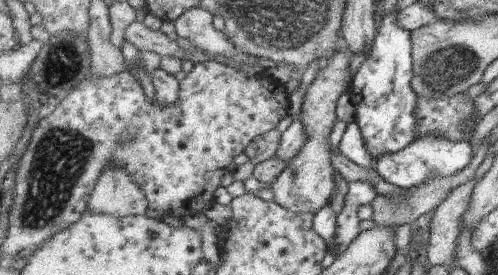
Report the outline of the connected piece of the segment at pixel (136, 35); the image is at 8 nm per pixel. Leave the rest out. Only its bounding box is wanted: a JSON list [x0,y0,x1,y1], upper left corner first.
[125,21,190,60]

